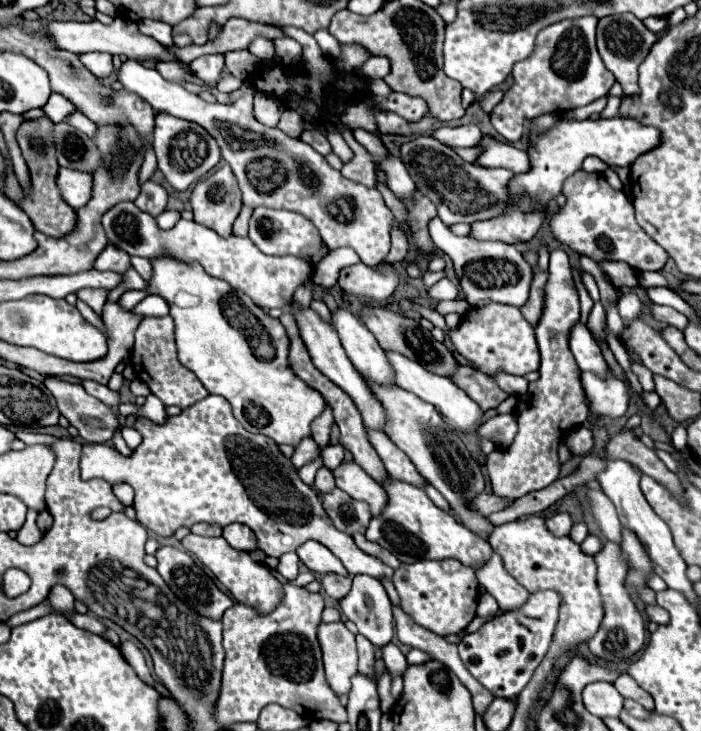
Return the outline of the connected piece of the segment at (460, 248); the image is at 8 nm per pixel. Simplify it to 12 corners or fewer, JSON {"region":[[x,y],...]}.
{"region":[[429,234],[451,256],[465,300],[523,306],[533,268],[511,244]]}

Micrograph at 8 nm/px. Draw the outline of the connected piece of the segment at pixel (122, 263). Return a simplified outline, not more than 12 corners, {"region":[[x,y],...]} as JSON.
{"region":[[111,244],[99,254],[95,270],[125,272],[127,252]]}

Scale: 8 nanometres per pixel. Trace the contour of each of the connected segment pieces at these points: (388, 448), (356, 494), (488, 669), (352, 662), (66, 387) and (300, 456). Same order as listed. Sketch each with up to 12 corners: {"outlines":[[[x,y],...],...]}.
{"outlines":[[[367,430],[367,438],[385,470],[423,488],[425,480],[385,432]],[[359,464],[333,470],[337,488],[367,502],[373,516],[387,504],[385,490]],[[561,596],[463,636],[463,664],[495,698],[527,686],[549,650]],[[321,624],[319,644],[331,690],[347,696],[357,674],[355,634]],[[45,378],[59,412],[91,444],[121,428],[81,384]],[[303,438],[295,448],[291,462],[301,468],[317,454],[315,440]]]}

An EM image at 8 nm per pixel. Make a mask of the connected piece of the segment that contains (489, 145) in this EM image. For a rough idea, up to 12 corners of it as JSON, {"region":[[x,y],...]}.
{"region":[[489,136],[481,140],[485,152],[479,164],[529,172],[525,150]]}

